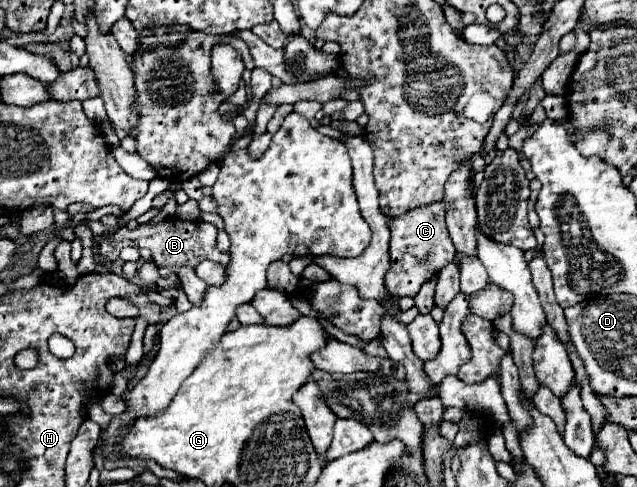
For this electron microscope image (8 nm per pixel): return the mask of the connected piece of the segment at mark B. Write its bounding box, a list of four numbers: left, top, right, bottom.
[96,220,230,278]

